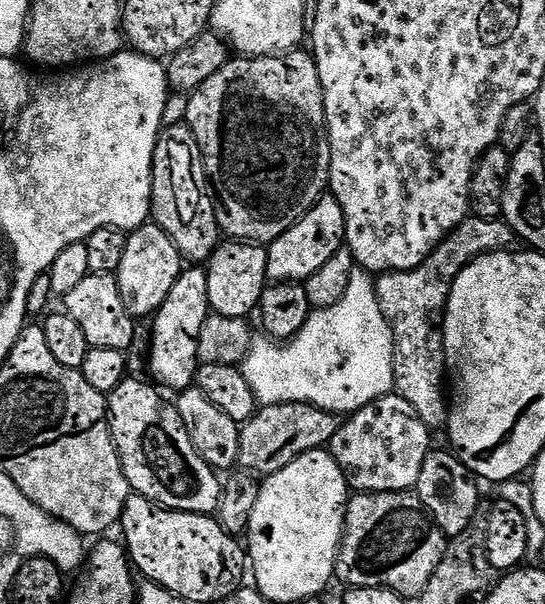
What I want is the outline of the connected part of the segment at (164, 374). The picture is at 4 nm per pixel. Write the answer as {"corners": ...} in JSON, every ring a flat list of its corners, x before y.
{"corners":[[184,268,177,283,173,283,173,291,169,291,169,299,165,299,165,303,159,308,159,326,156,327,155,338,151,341,151,373,160,386,168,385,176,391,192,388,201,364,199,328,207,321,210,309,206,268]]}

